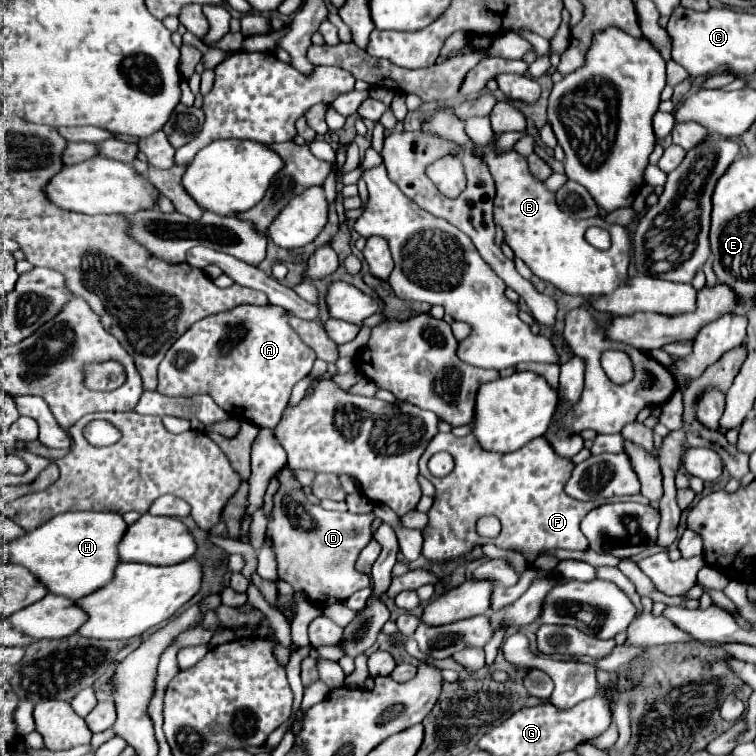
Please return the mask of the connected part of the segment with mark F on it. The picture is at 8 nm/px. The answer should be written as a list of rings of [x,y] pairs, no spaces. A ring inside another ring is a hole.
[[[452,432],[436,434],[420,458],[420,474],[436,488],[434,504],[428,512],[428,526],[422,530],[422,556],[430,562],[444,564],[490,542],[498,548],[520,552],[530,568],[546,550],[588,550],[580,520],[592,510],[592,500],[580,502],[564,492],[572,470],[572,460],[558,456],[548,438],[534,438],[524,450],[516,450],[516,454],[488,454],[476,446],[472,434],[464,438],[456,438]],[[438,450],[452,454],[456,464],[444,478],[432,476],[426,466],[430,456]],[[488,514],[496,516],[502,524],[502,532],[492,540],[476,534],[476,520]]]

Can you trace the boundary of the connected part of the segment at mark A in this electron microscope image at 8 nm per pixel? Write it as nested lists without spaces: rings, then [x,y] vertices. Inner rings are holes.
[[[236,306],[236,308],[232,308],[232,310],[220,312],[220,314],[216,314],[216,316],[208,316],[208,318],[204,318],[204,320],[192,324],[192,326],[186,330],[186,334],[182,334],[182,336],[172,344],[172,348],[166,352],[166,358],[160,362],[160,368],[158,368],[158,392],[164,394],[164,396],[210,394],[210,396],[214,398],[214,402],[216,402],[224,412],[232,414],[232,418],[236,418],[236,420],[246,418],[248,422],[252,422],[252,424],[256,424],[256,426],[260,426],[260,428],[276,428],[276,424],[278,424],[280,418],[282,418],[282,412],[284,412],[286,406],[288,406],[288,400],[290,400],[290,394],[292,394],[294,384],[296,384],[298,380],[302,380],[302,378],[310,372],[314,360],[316,360],[316,354],[314,354],[312,350],[308,350],[308,346],[304,346],[304,344],[300,342],[300,338],[296,336],[296,332],[288,326],[284,308],[278,308],[278,306],[256,306],[256,308],[254,308],[254,306]]]

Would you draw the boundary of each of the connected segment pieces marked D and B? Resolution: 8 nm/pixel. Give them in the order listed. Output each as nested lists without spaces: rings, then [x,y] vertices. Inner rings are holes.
[[[284,470],[280,476],[280,490],[274,496],[272,520],[268,522],[268,532],[272,534],[278,560],[278,576],[292,588],[304,590],[310,600],[324,604],[342,602],[354,592],[370,586],[370,578],[366,574],[358,574],[354,562],[360,550],[372,538],[372,520],[374,514],[328,512],[320,506],[310,504],[304,498],[304,492],[292,492],[292,474],[290,470]],[[306,524],[314,526],[306,530]]]
[[[450,110],[436,112],[422,130],[440,134],[442,138],[448,138],[456,142],[458,146],[464,146],[472,150],[474,154],[480,154],[492,172],[492,178],[496,182],[496,198],[494,198],[494,220],[504,228],[506,242],[514,250],[514,254],[526,262],[526,266],[544,282],[554,284],[564,294],[572,296],[584,296],[584,298],[596,298],[604,294],[612,294],[626,278],[628,278],[628,264],[630,264],[630,236],[626,228],[612,226],[604,222],[600,216],[588,218],[588,220],[572,220],[568,218],[556,204],[554,194],[544,188],[544,184],[536,178],[532,178],[526,158],[516,154],[514,150],[508,154],[498,154],[492,144],[478,148],[474,146],[468,136],[464,134],[464,122],[460,122]],[[590,226],[610,226],[610,238],[612,246],[608,250],[598,250],[590,246],[584,238],[584,232]]]

